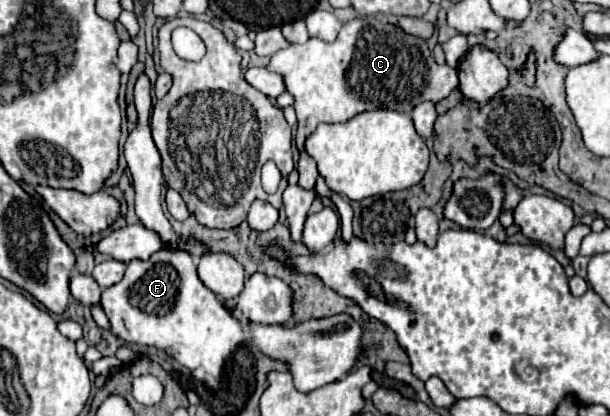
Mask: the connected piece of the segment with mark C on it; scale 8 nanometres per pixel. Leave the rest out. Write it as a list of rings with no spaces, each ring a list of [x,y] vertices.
[[[362,17],[344,23],[332,43],[312,37],[304,45],[288,45],[270,57],[266,67],[284,77],[286,91],[294,97],[298,115],[296,147],[300,151],[296,169],[300,173],[298,183],[304,189],[314,189],[318,177],[316,161],[308,157],[304,141],[320,123],[344,123],[372,109],[410,113],[418,103],[442,101],[458,87],[458,73],[448,65],[438,65],[424,39],[406,35],[400,27],[378,17]]]

